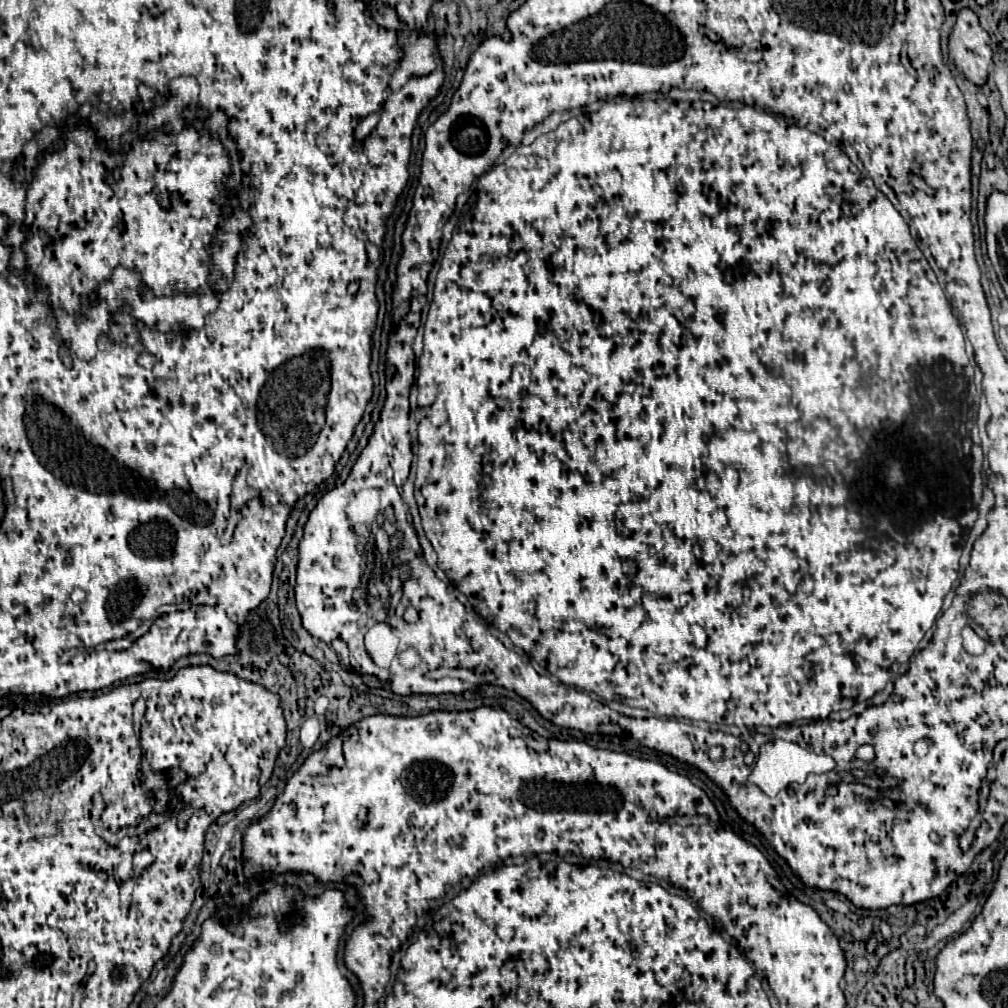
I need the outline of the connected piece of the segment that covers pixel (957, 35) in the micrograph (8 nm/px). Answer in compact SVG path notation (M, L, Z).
M969 8L957 14L957 22L949 36L949 56L969 82L977 86L985 84L993 56L991 40L981 28L977 14Z

